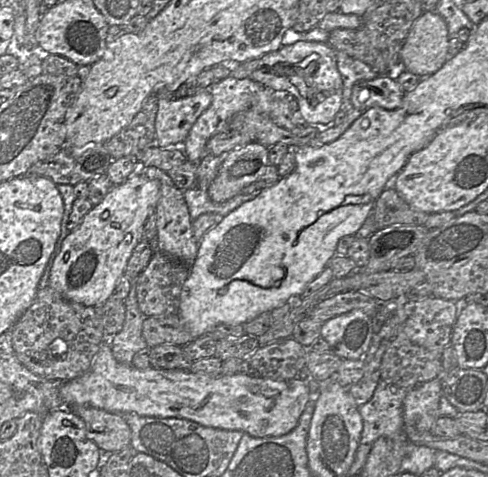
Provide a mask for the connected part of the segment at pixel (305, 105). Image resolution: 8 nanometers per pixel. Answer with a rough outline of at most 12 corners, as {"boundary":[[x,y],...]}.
{"boundary":[[298,41],[231,72],[297,100],[310,125],[342,107],[336,51]]}

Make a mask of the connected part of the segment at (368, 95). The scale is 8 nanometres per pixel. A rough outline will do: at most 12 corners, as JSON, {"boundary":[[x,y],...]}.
{"boundary":[[380,75],[353,86],[352,106],[395,110],[404,94]]}

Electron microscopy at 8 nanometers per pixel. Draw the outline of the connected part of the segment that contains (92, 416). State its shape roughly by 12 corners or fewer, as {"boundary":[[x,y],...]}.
{"boundary":[[90,406],[65,408],[85,423],[100,451],[131,445],[123,416]]}

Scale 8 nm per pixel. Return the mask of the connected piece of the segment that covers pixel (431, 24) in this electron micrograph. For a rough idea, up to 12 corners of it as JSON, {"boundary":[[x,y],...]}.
{"boundary":[[423,12],[401,49],[404,70],[421,78],[449,58],[450,35]]}

